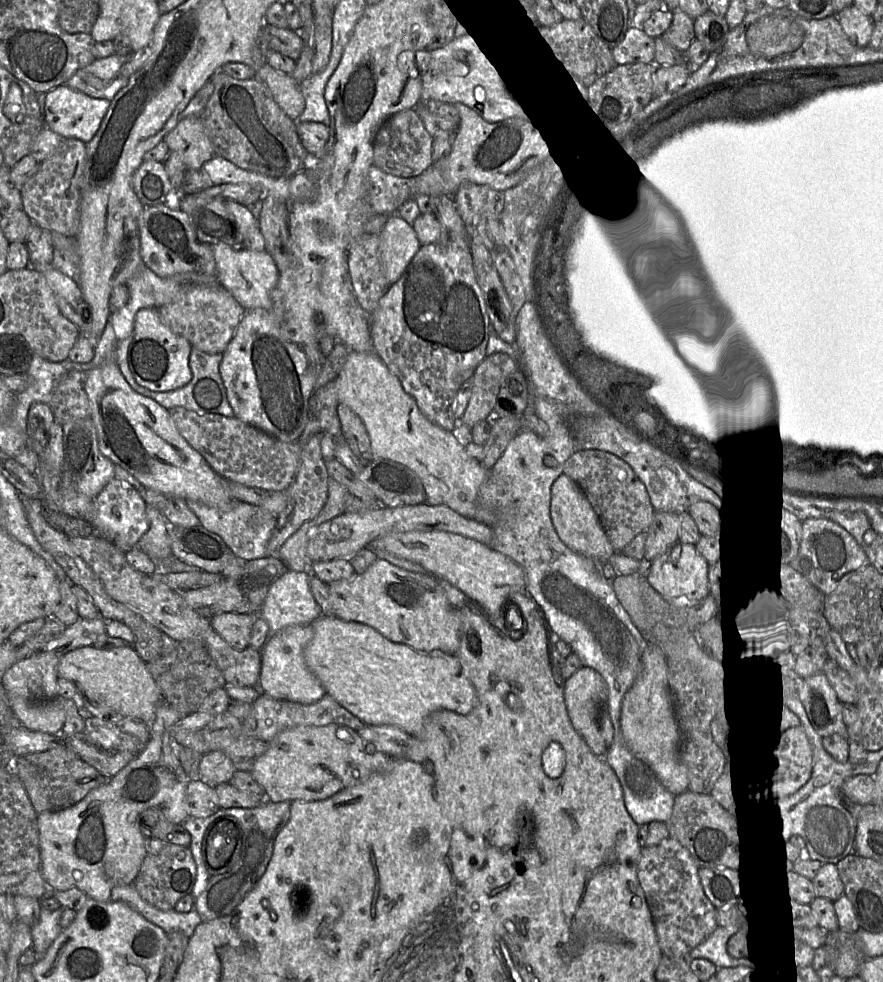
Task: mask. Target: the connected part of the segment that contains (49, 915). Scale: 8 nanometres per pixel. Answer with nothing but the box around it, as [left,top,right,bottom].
[32,908,64,961]

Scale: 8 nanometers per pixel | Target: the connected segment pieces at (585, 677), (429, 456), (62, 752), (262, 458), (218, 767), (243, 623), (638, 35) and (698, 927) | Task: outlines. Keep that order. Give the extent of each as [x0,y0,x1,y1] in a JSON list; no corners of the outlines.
[[564,666,608,756],[335,352,489,519],[14,743,112,814],[168,407,300,492],[197,750,235,787],[210,612,258,650],[610,26,655,66],[638,837,718,958]]

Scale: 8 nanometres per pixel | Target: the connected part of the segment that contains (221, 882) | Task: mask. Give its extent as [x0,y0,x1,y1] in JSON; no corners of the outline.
[182,802,291,921]

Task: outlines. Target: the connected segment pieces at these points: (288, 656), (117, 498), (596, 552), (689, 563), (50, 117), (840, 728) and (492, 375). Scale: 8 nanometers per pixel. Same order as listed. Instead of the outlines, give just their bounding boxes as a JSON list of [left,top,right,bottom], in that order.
[[259,624,326,704],[95,477,149,554],[550,473,616,566],[646,541,709,607],[44,84,110,144],[779,673,847,738],[461,353,519,427]]

